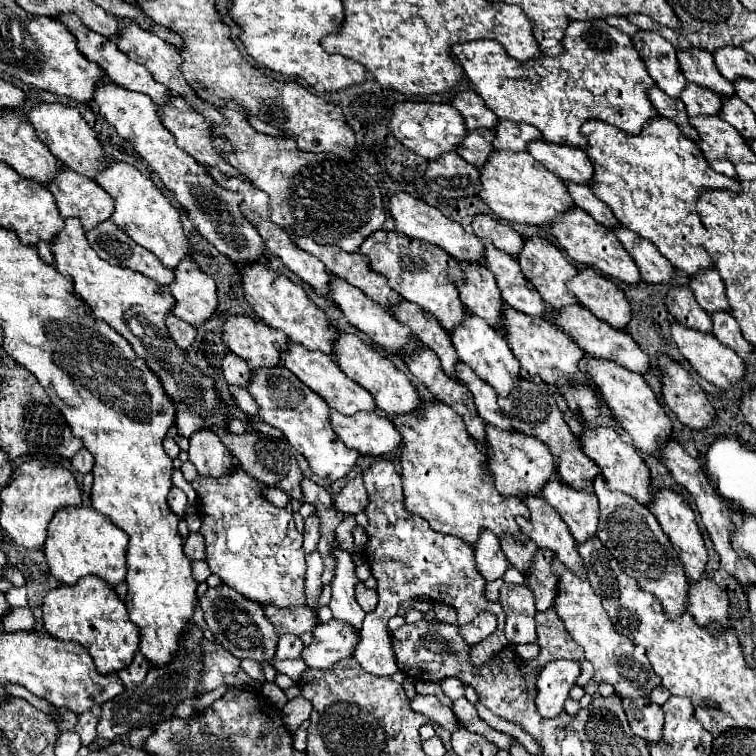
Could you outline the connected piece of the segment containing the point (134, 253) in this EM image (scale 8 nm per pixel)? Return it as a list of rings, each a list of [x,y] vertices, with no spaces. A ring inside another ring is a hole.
[[[103,221],[95,229],[91,229],[87,233],[87,241],[97,251],[97,255],[111,265],[139,271],[161,285],[169,285],[173,281],[173,271],[169,267],[165,267],[157,257],[153,257],[151,251],[131,241],[111,221]]]

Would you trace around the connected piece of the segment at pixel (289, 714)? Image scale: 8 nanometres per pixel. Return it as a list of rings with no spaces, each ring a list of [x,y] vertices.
[[[297,697],[297,699],[289,701],[283,707],[283,721],[285,721],[287,729],[291,729],[291,733],[295,733],[301,727],[301,723],[311,717],[311,711],[313,711],[311,703],[303,697]]]

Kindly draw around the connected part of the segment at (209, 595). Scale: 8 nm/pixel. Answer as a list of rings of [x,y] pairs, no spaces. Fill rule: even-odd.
[[[219,585],[215,589],[207,589],[205,595],[199,599],[201,609],[205,613],[205,623],[211,629],[213,637],[235,657],[239,659],[255,659],[255,661],[271,661],[275,657],[279,635],[275,625],[265,617],[263,607],[257,601],[235,593],[235,589],[227,585]]]

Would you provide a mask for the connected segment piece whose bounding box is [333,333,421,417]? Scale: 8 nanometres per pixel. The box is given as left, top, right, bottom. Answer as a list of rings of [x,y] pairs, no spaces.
[[[339,333],[335,343],[333,343],[333,359],[337,361],[339,369],[351,377],[353,381],[357,381],[359,385],[363,385],[375,399],[375,405],[387,413],[387,417],[399,413],[411,413],[417,409],[417,405],[421,403],[419,393],[415,391],[413,383],[407,379],[407,375],[403,371],[399,371],[385,355],[377,353],[371,345],[367,345],[365,341],[361,341],[357,335],[351,333]]]

